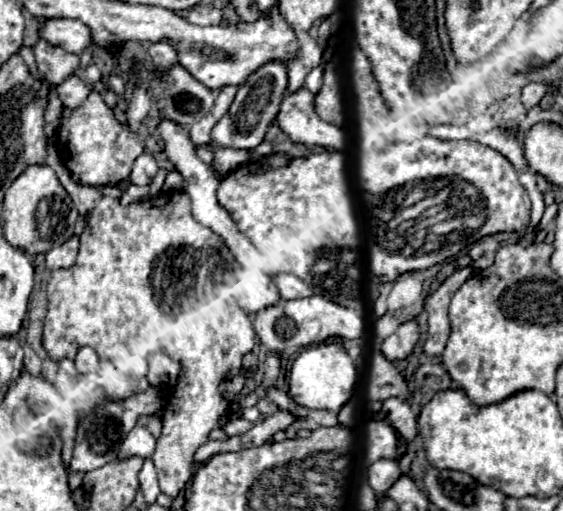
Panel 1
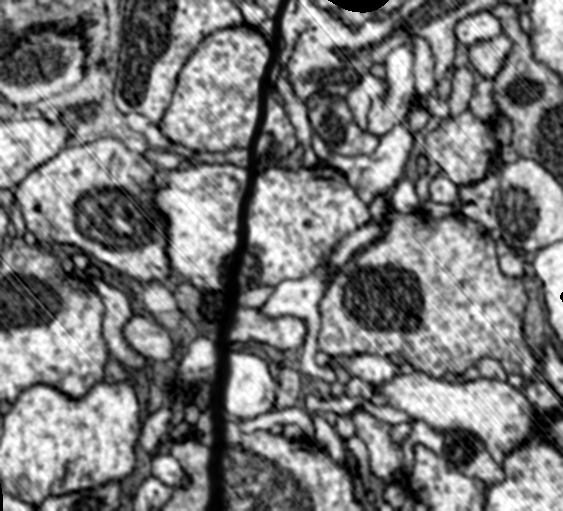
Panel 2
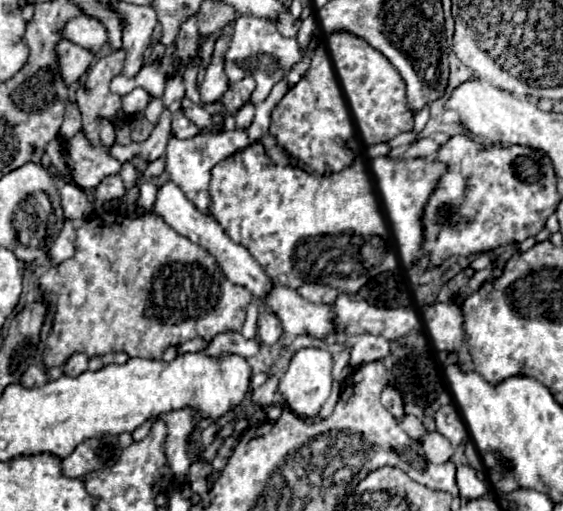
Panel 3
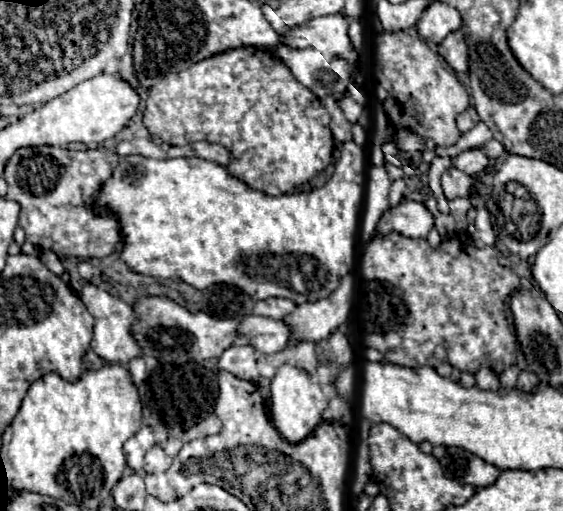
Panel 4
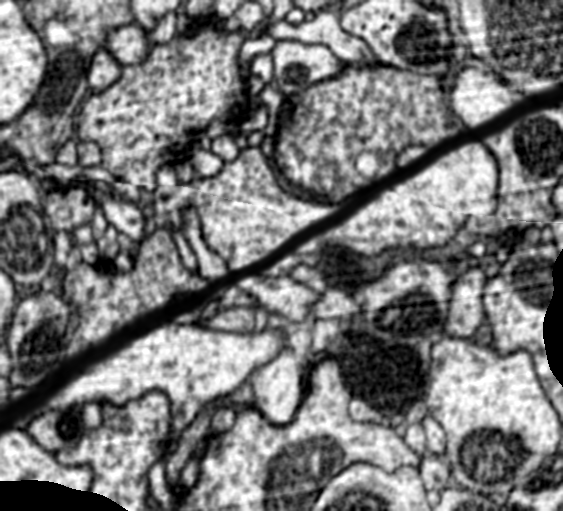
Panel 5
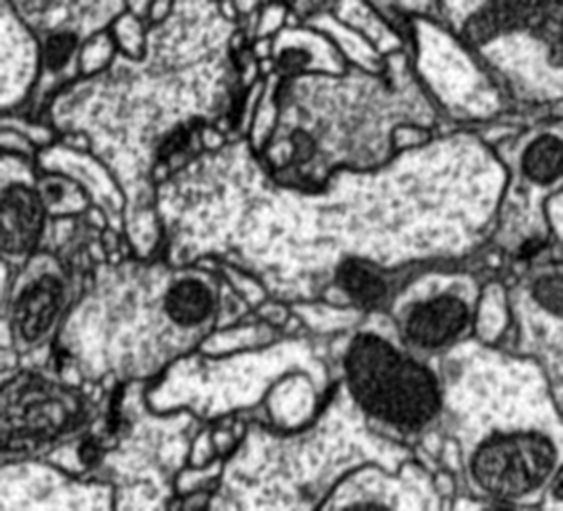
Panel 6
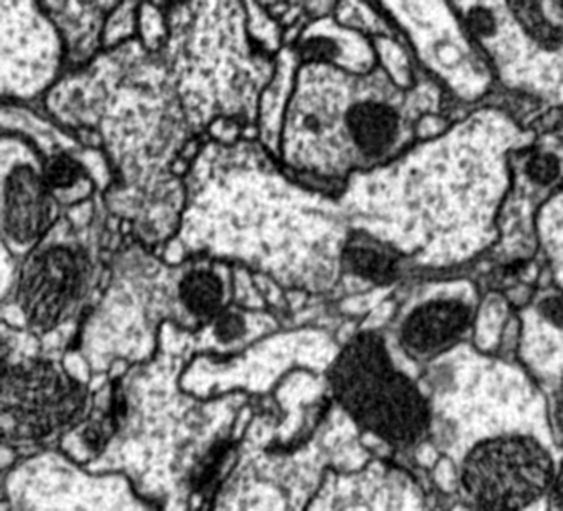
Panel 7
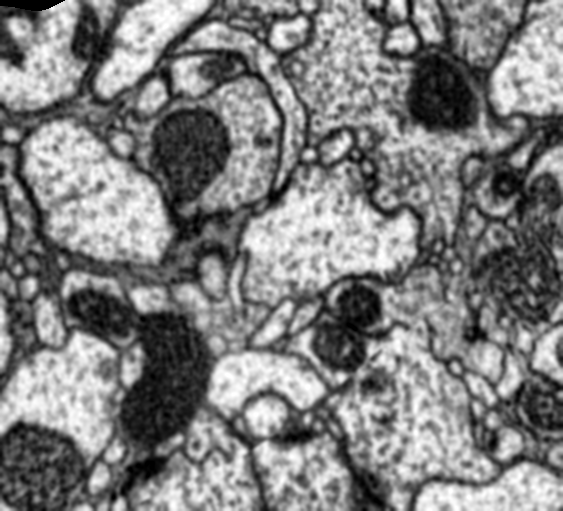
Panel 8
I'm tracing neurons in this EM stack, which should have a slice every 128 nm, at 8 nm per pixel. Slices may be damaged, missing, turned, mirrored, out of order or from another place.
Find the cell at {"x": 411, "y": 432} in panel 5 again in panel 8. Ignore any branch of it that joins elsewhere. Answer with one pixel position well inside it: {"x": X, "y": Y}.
{"x": 114, "y": 454}

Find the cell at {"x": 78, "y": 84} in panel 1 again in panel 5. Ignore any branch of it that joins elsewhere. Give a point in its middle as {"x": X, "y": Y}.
{"x": 88, "y": 154}

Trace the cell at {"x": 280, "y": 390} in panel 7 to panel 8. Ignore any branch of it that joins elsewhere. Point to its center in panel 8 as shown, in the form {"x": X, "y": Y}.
{"x": 266, "y": 416}

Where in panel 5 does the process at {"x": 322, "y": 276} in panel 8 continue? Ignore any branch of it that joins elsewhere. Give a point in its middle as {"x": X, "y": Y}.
{"x": 426, "y": 188}

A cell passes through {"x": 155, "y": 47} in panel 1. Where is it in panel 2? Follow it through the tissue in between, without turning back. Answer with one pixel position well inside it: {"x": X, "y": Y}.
{"x": 373, "y": 175}

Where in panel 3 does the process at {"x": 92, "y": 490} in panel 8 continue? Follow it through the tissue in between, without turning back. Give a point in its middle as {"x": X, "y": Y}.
{"x": 447, "y": 423}

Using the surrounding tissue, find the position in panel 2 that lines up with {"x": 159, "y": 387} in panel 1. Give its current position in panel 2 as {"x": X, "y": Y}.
{"x": 402, "y": 390}

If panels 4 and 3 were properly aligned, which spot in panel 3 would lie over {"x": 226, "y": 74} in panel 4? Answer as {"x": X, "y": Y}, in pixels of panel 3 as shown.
{"x": 350, "y": 68}

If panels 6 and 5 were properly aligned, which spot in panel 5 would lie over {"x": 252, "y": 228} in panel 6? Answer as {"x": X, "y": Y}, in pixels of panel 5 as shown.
{"x": 251, "y": 239}

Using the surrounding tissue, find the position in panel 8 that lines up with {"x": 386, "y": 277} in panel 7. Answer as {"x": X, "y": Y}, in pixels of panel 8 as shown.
{"x": 177, "y": 294}

